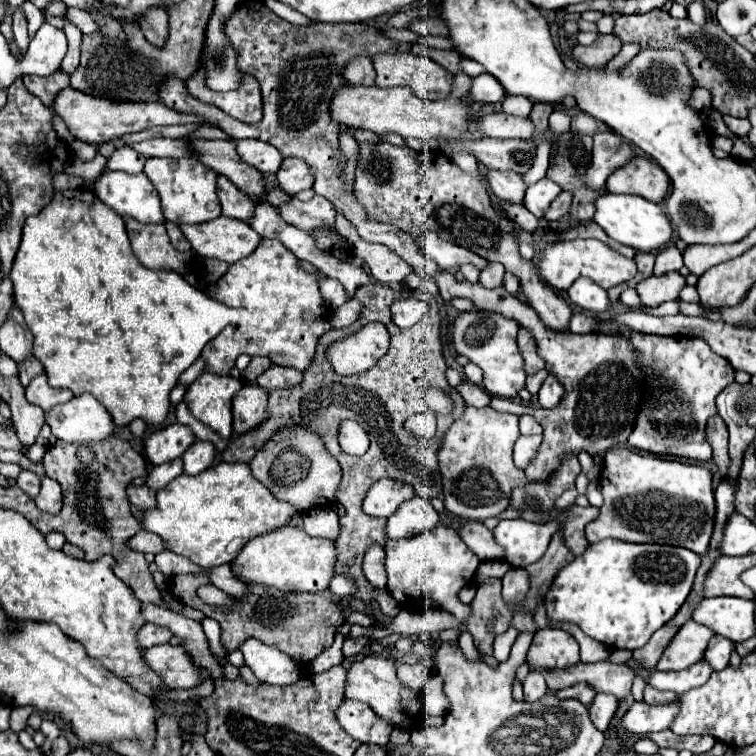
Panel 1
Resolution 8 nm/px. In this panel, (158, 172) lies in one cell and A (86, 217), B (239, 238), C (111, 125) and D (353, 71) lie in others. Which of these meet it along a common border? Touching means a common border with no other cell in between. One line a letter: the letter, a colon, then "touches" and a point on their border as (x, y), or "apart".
A: apart
B: touches (199, 223)
C: apart
D: apart

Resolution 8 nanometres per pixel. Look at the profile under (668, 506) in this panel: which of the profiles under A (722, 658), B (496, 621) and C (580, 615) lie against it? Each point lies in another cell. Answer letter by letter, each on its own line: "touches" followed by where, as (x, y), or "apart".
A: apart
B: apart
C: touches (647, 542)

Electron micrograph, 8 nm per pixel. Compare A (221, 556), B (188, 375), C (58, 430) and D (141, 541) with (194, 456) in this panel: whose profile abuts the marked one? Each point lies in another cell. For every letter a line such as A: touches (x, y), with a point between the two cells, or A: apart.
A: touches (198, 473)
B: apart
C: apart
D: apart

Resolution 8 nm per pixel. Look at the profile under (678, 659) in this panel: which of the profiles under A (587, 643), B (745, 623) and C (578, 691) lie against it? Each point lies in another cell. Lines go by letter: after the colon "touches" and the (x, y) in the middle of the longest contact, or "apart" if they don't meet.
A: apart
B: touches (703, 625)
C: apart

